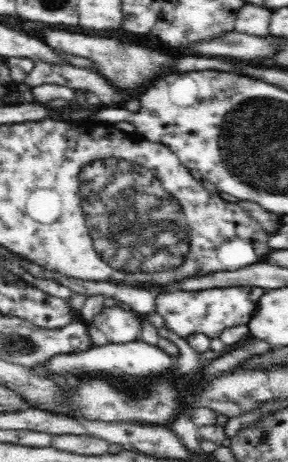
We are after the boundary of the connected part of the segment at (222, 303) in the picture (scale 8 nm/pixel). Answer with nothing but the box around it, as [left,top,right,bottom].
[155,287,264,339]

